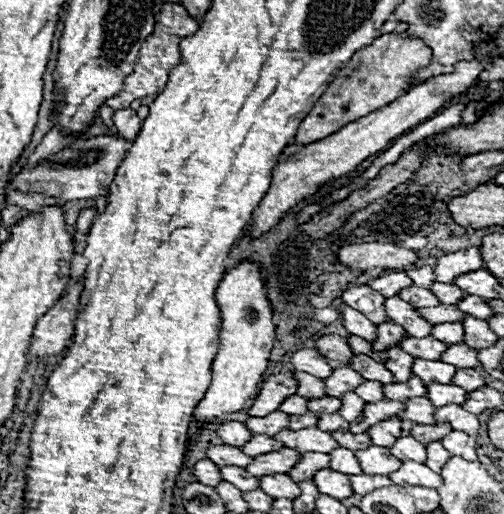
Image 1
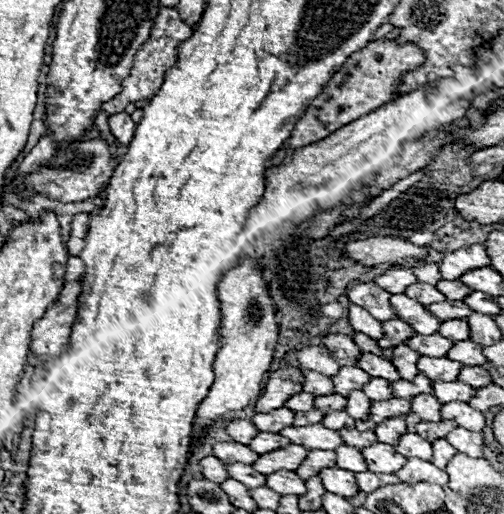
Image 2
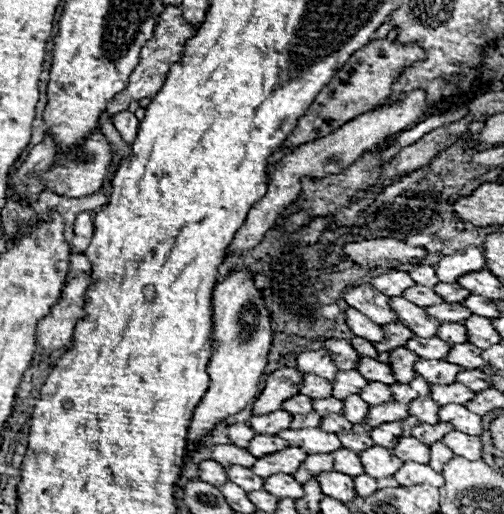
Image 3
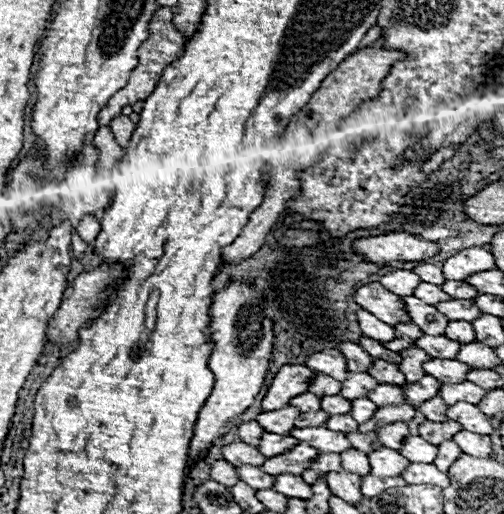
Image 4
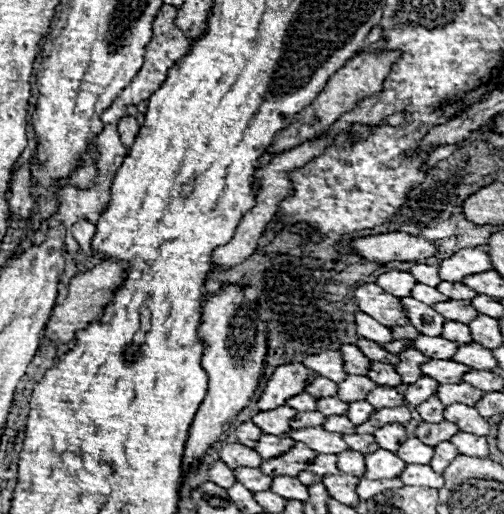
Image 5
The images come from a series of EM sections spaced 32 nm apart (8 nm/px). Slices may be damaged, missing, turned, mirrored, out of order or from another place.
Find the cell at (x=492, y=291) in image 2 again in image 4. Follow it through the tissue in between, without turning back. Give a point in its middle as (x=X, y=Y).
(x=493, y=282)

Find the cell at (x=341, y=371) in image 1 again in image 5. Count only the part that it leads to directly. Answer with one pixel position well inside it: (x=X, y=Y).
(x=355, y=388)

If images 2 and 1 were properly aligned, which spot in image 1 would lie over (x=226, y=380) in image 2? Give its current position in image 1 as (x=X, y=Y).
(x=222, y=383)

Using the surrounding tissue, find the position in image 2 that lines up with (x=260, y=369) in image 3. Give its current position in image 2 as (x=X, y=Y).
(x=264, y=366)

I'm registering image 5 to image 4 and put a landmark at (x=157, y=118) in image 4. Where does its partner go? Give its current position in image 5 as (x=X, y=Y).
(x=162, y=117)

